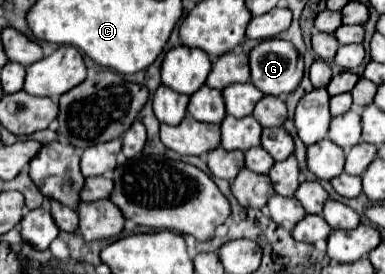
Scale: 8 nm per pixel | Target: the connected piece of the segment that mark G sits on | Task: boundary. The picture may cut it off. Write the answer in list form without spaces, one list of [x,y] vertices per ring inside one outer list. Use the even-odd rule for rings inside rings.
[[[265,39],[249,53],[251,83],[263,91],[263,95],[293,93],[303,75],[305,65],[297,49],[283,39]]]

